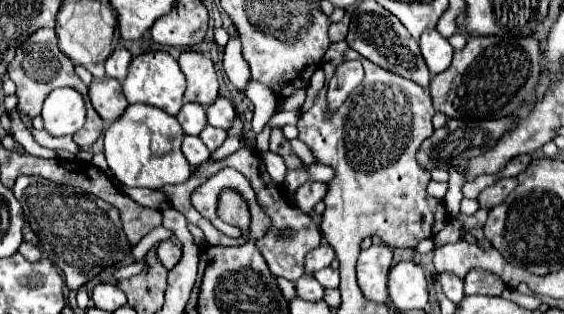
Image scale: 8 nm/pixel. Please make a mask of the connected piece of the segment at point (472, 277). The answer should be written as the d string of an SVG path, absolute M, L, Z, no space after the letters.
M472 268L464 278L466 294L484 294L484 296L500 296L504 290L504 280L494 272Z

